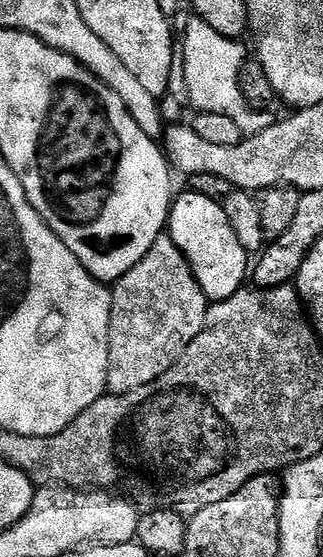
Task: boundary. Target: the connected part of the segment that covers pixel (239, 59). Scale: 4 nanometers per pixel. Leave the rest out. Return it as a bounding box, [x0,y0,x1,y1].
[179,16,271,135]

